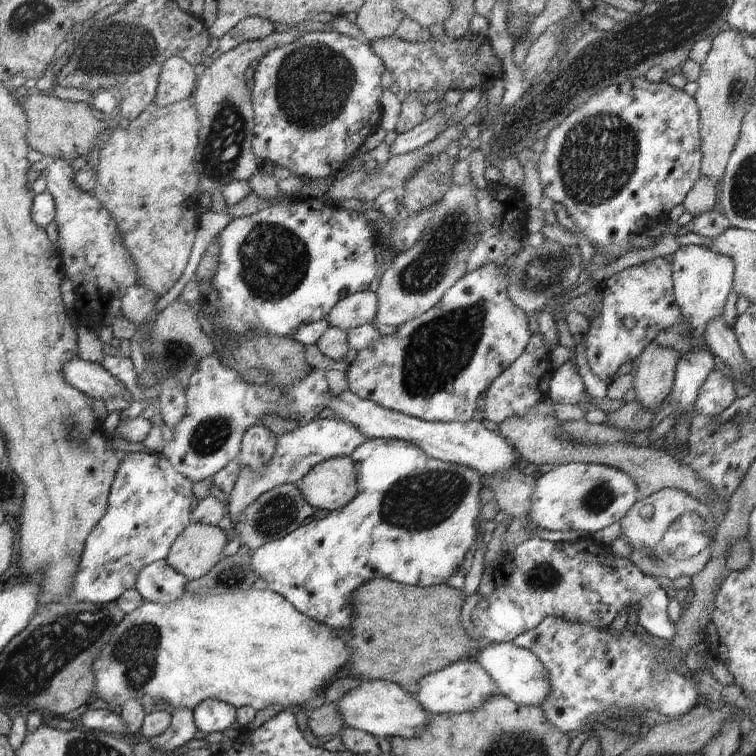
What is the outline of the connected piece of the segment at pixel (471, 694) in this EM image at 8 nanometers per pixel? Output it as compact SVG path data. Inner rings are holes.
M459 660L443 669L427 674L419 680L414 698L429 712L435 715L460 714L482 708L489 698L500 694L491 676L475 660Z

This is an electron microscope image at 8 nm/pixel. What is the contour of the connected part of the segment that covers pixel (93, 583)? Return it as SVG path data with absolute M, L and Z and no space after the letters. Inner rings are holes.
M126 453L119 462L109 492L107 511L86 539L73 578L73 587L68 591L69 598L94 604L115 601L128 589L135 587L137 574L142 568L150 563L166 559L176 538L191 523L190 508L195 498L192 494L193 483L183 474L176 472L162 453Z

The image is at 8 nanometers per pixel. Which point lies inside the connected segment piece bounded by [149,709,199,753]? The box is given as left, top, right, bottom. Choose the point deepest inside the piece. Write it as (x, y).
(182, 729)

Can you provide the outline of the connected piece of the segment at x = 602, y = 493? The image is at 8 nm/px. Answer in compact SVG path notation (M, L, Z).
M566 463L537 480L528 516L538 529L582 530L590 536L614 522L621 522L640 499L636 483L617 468L596 463Z

